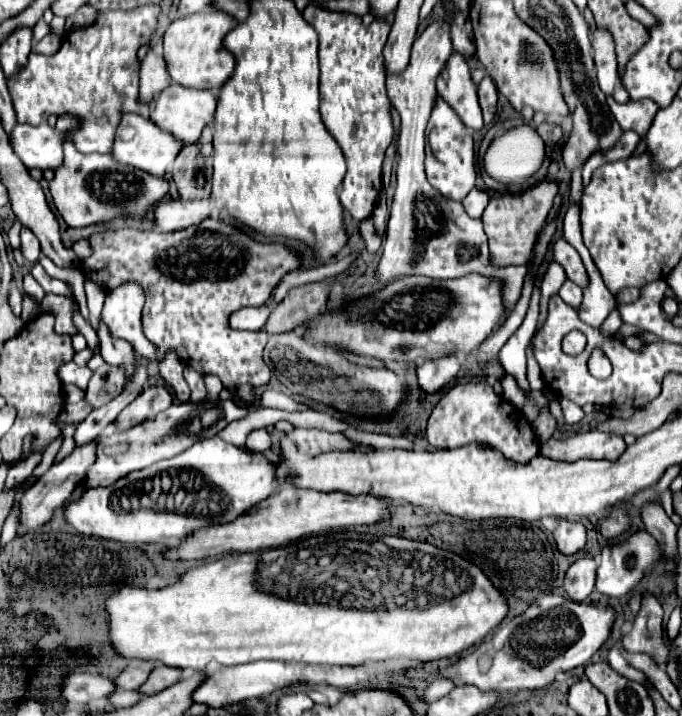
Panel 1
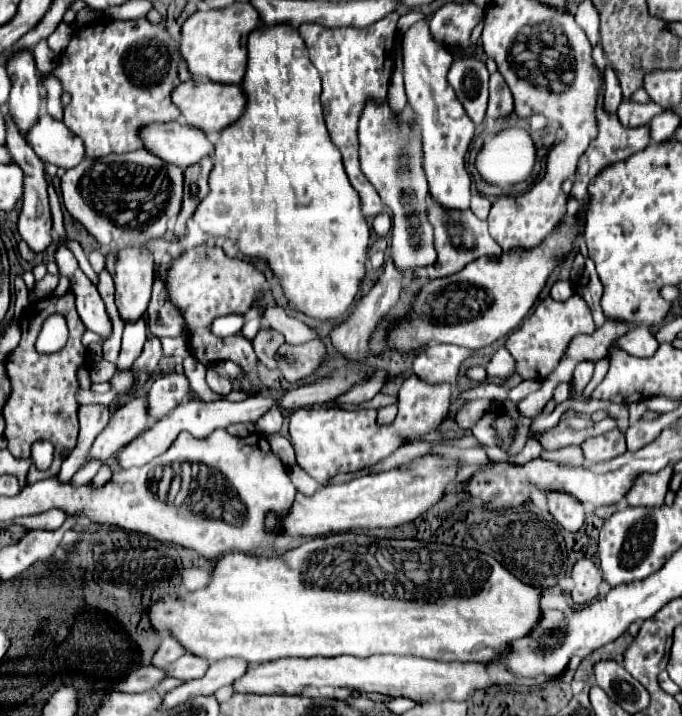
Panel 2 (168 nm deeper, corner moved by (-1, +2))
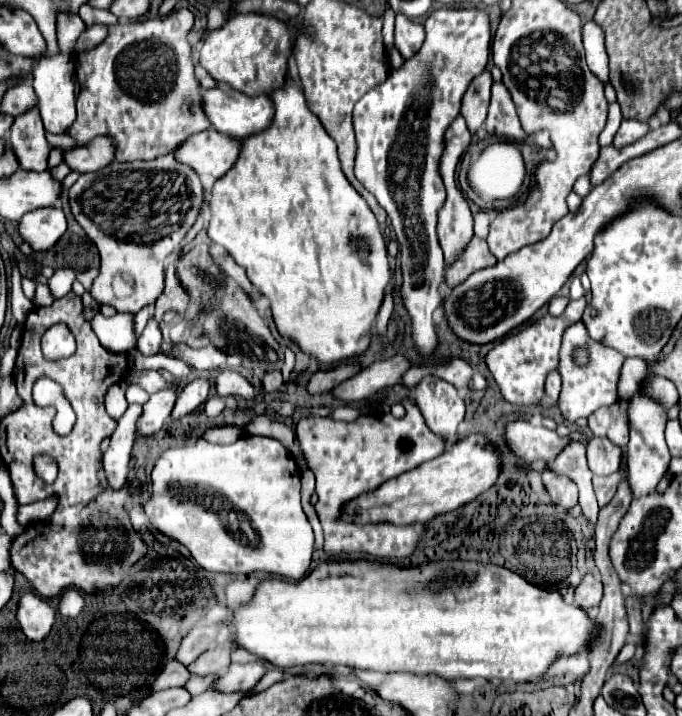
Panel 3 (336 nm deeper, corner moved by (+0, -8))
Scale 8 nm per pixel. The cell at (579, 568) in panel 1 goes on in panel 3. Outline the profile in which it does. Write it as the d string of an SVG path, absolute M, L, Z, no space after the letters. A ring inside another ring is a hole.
M585 575L581 585L575 589L575 601L581 609L589 609L589 607L597 607L601 602L603 595L603 585L595 575Z

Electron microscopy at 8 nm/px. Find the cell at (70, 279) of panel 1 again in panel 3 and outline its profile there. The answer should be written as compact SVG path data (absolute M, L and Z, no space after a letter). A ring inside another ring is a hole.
M57 269L53 277L49 279L49 289L55 299L65 297L71 291L71 285L75 281L75 273L71 269Z

